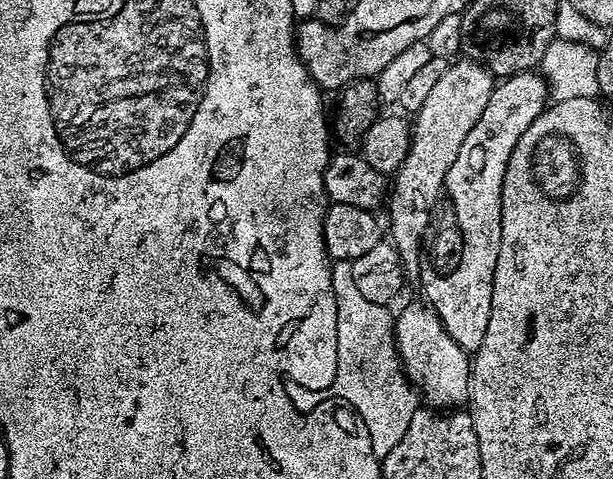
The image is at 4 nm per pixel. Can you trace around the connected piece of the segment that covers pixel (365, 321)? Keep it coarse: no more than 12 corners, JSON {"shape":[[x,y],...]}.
{"shape":[[332,266],[337,329],[367,331],[369,441],[380,461],[413,421],[417,392],[395,315]]}

